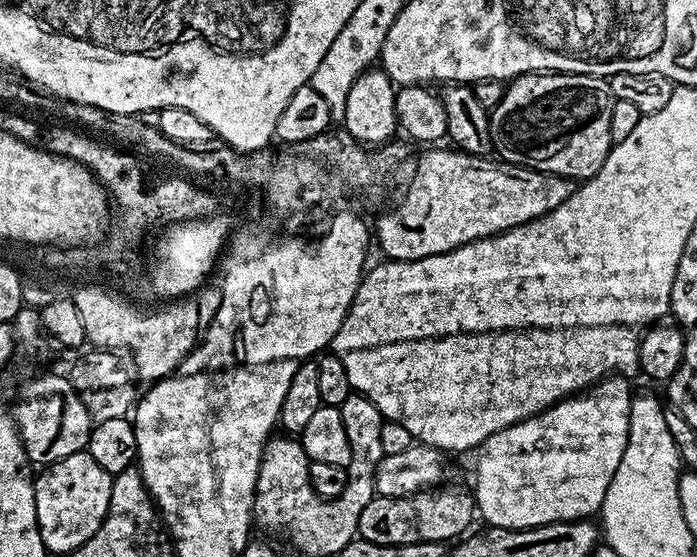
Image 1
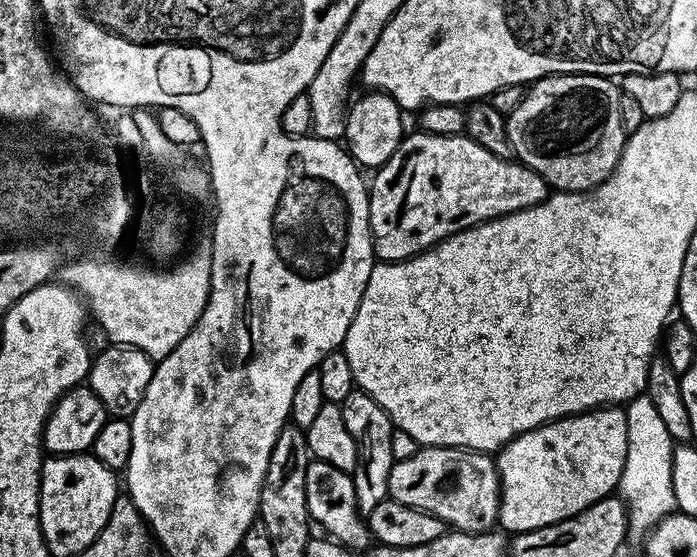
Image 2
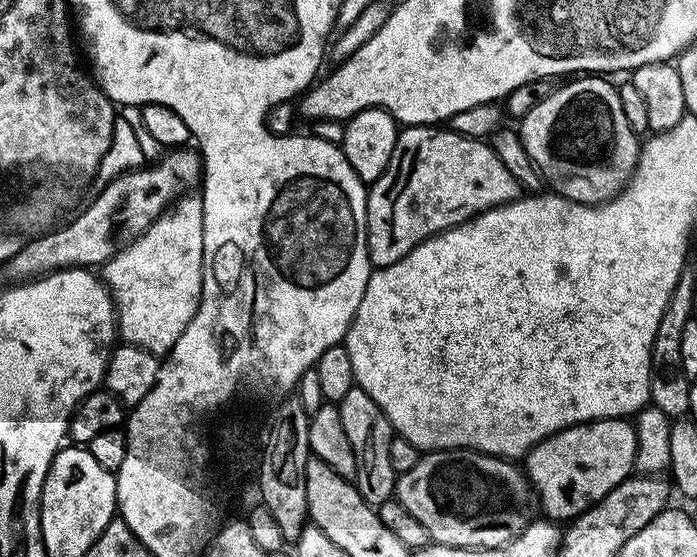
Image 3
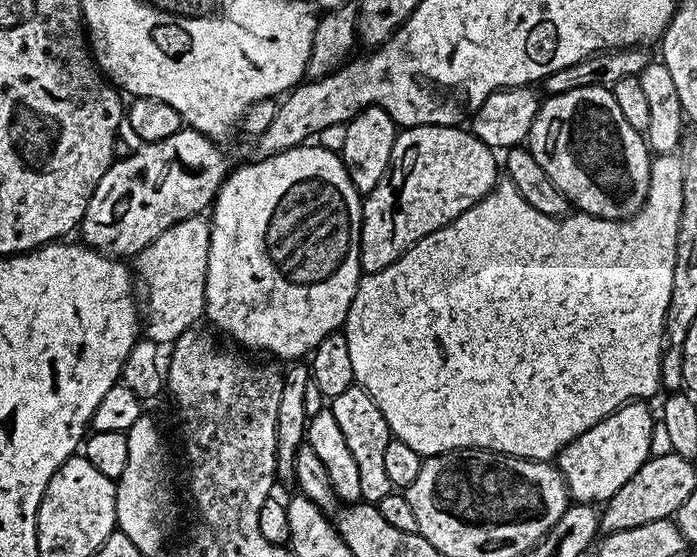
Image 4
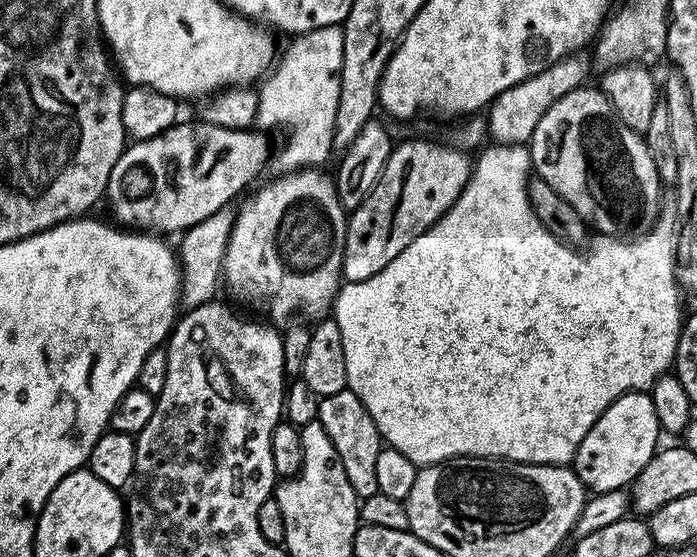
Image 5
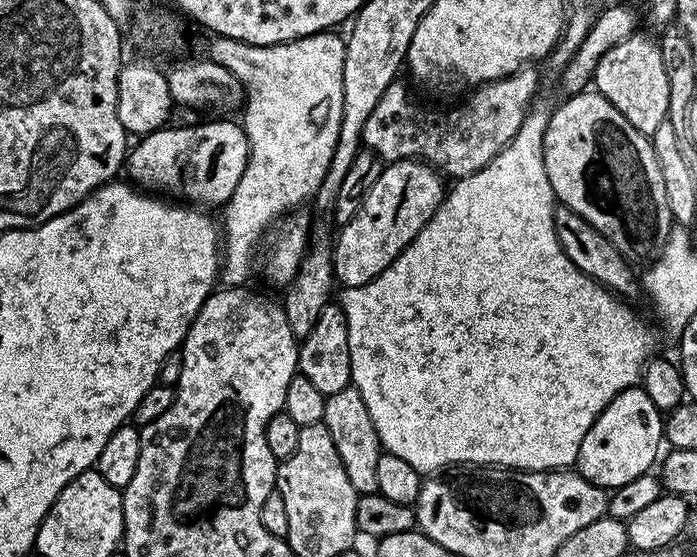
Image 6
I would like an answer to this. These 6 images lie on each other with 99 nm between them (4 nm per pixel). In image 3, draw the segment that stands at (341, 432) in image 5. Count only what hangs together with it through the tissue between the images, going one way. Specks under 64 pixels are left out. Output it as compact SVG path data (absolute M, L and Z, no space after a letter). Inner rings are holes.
M358 386L352 388L350 394L346 394L346 398L338 402L338 407L342 414L342 426L346 430L346 438L350 438L350 446L354 446L356 489L367 504L382 505L393 499L398 475L394 466L390 466L390 442L394 435L392 424L386 418L386 414L380 412L378 402L374 402L374 398L370 398L370 394L366 394L366 390Z

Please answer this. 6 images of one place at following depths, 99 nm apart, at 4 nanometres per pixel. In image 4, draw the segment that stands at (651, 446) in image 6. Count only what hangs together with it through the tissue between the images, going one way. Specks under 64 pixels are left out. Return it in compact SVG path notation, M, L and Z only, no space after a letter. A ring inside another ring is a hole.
M644 402L623 404L605 420L574 438L558 454L560 476L568 488L568 495L577 504L599 505L606 502L650 459L650 438L654 417Z

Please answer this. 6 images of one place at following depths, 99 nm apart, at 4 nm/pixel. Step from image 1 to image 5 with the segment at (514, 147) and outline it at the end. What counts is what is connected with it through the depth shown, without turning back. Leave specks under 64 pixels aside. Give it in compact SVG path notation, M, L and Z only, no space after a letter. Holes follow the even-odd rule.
M581 86L566 94L546 114L530 141L532 167L604 238L643 236L660 216L662 181L645 137L630 130L599 87Z

